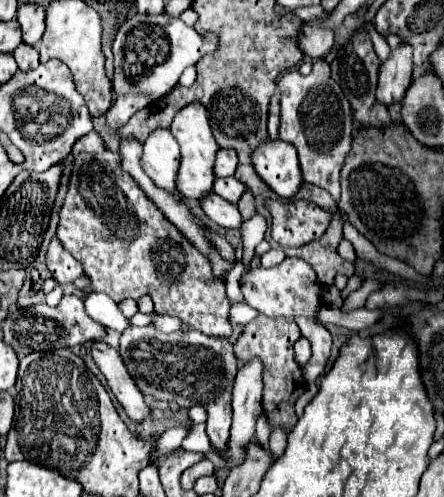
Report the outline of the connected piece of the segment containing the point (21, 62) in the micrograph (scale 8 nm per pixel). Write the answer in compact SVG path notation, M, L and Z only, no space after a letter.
M20 44L14 52L12 52L12 56L16 58L16 64L18 64L18 68L24 72L24 70L34 70L40 62L38 62L38 52L36 52L36 48L32 48L32 46L28 46L28 44Z

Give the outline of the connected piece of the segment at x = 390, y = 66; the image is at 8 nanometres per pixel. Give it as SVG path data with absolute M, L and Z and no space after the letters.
M404 44L402 48L392 50L390 58L380 64L380 78L376 100L384 106L402 102L408 86L412 84L412 46Z

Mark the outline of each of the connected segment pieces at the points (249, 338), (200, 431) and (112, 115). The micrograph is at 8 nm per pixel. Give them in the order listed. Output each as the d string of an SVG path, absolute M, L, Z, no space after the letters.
M258 316L256 320L252 320L244 326L242 336L234 344L234 352L236 352L238 360L248 362L250 358L256 356L264 362L264 400L262 400L262 406L266 410L270 424L282 426L286 430L292 430L292 426L296 424L294 402L296 402L296 396L300 396L306 388L302 370L294 360L294 342L298 338L300 338L300 330L292 318Z
M196 424L196 426L192 426L192 432L188 434L188 440L190 440L190 446L184 446L184 442L182 442L182 450L190 450L190 452L208 452L210 450L210 440L208 440L208 436L206 436L206 426L204 424Z
M122 96L122 98L118 98L106 114L106 128L108 130L118 130L120 126L124 126L128 122L128 118L136 110L142 110L144 106L148 106L146 96Z

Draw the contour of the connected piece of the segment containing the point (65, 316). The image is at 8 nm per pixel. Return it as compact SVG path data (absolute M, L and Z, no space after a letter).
M70 294L70 296L62 296L60 304L54 308L48 308L48 304L36 304L32 308L14 308L2 324L2 334L4 334L2 340L8 342L22 358L30 352L72 348L82 342L104 340L106 328L86 314L84 298Z

